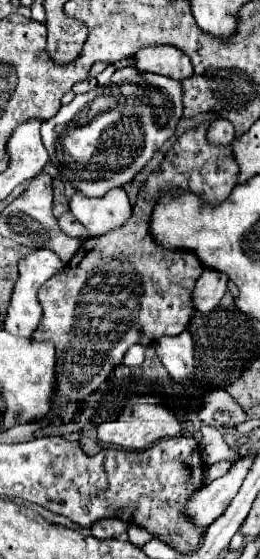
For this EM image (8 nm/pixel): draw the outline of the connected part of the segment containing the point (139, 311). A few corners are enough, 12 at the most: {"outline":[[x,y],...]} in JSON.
{"outline":[[185,132],[131,220],[39,288],[55,404],[81,402],[133,344],[181,334],[203,270],[163,248],[163,192],[221,204],[237,180]]}

